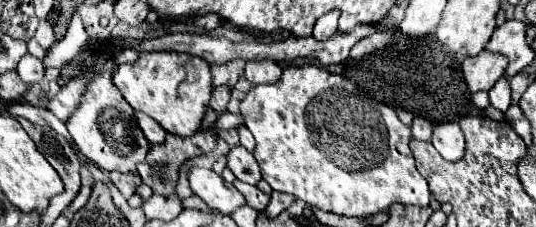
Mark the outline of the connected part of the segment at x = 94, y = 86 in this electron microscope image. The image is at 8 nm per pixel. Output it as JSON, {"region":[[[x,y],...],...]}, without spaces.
{"region":[[[125,49],[113,59],[105,61],[103,67],[99,67],[99,73],[89,83],[81,105],[71,115],[71,119],[65,123],[75,147],[97,167],[103,171],[119,171],[119,173],[135,173],[137,163],[145,161],[145,155],[149,151],[149,141],[145,139],[143,131],[137,125],[137,119],[133,115],[133,107],[125,101],[125,97],[119,93],[119,89],[113,85],[111,71],[113,67],[119,67],[121,63],[133,63],[139,57],[135,49]]]}

